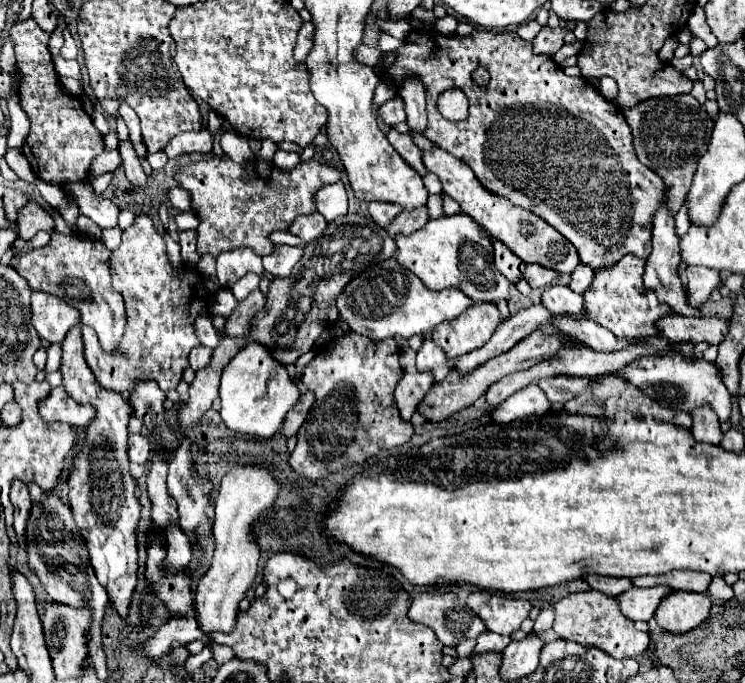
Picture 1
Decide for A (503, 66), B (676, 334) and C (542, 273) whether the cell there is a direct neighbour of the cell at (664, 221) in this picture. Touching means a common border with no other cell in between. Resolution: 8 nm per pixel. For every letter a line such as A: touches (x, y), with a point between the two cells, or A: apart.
A: touches (652, 226)
B: touches (685, 316)
C: apart

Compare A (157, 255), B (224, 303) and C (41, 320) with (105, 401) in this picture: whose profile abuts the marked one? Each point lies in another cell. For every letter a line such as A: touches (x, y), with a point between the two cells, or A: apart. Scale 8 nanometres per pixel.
A: touches (93, 372)
B: apart
C: touches (69, 331)

